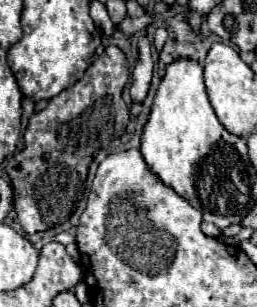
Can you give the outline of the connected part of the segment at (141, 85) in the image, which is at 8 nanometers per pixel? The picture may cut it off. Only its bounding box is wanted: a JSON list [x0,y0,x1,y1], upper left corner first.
[131,36,153,104]

